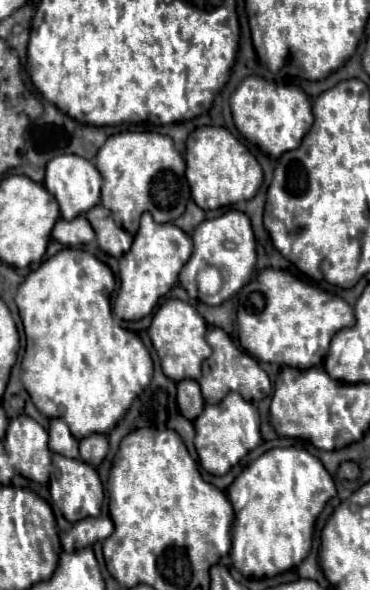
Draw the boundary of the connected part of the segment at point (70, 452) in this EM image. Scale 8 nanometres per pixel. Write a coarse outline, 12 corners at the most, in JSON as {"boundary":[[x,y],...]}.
{"boundary":[[50,419],[50,451],[78,459],[78,439],[64,419]]}

